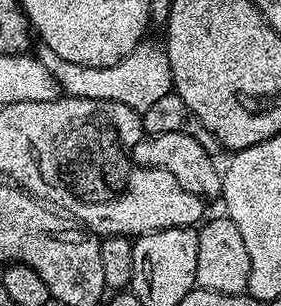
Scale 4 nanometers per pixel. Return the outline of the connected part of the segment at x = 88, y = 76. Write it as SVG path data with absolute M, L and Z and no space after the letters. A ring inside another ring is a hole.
M42 43L37 44L34 55L40 60L42 67L46 67L50 75L54 75L59 92L63 96L126 103L126 107L142 115L157 99L162 99L162 95L173 92L167 48L160 46L159 49L156 45L148 44L140 44L133 53L126 55L126 59L110 67L82 67L78 63L70 63Z

